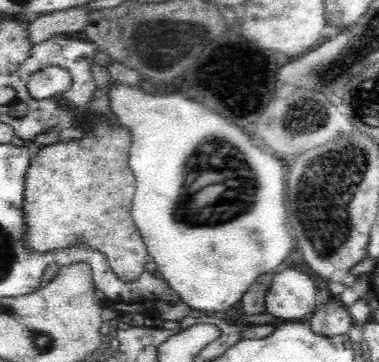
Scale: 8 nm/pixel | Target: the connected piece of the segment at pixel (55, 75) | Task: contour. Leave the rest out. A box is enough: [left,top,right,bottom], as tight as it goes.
[26,66,71,102]

